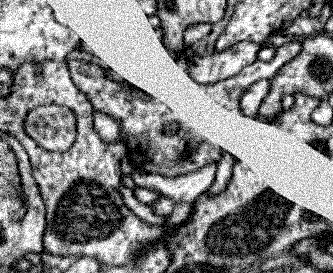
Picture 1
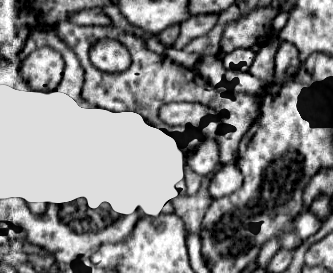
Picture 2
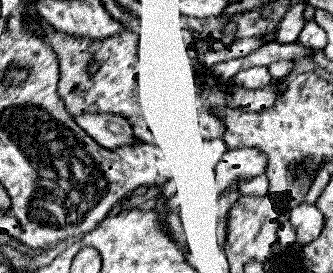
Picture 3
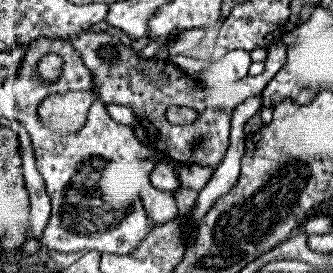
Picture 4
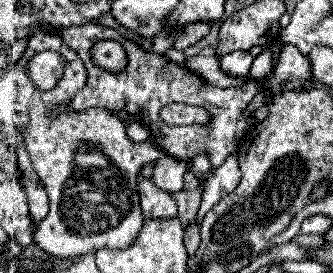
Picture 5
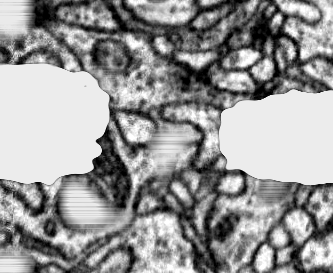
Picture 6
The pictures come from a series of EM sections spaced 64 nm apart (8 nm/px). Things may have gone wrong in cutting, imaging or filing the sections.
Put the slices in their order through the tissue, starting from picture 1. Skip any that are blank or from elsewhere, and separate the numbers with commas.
1, 4, 5, 2, 6, 3

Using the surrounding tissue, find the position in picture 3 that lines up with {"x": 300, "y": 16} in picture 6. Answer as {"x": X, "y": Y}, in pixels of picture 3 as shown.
{"x": 332, "y": 11}

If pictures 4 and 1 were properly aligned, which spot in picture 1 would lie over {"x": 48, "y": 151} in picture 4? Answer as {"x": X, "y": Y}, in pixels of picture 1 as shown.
{"x": 39, "y": 161}

